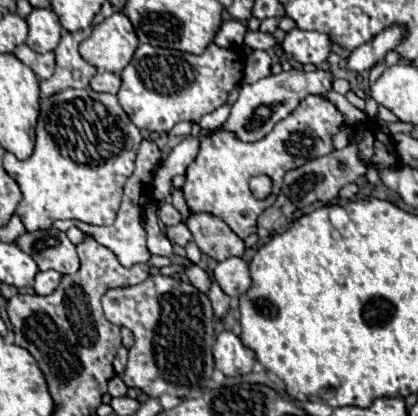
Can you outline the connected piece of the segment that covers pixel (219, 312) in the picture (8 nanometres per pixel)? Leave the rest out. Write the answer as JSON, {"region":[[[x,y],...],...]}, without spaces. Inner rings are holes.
{"region":[[[213,282],[213,286],[211,286],[211,290],[209,290],[209,300],[211,300],[211,304],[213,304],[213,312],[215,312],[215,318],[219,318],[219,320],[225,320],[225,316],[229,314],[229,310],[231,310],[231,298],[219,288],[219,284],[217,282]]]}

